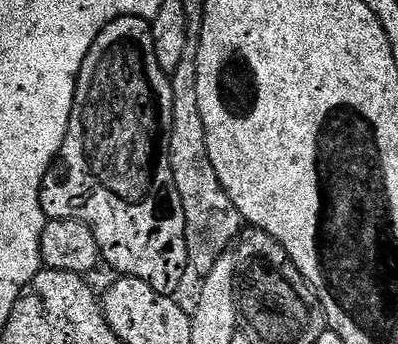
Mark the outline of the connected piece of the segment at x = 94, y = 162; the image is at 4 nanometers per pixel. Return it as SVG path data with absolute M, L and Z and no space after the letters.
M121 17L116 19L111 25L104 27L104 31L100 31L96 43L92 43L92 47L84 59L84 67L80 67L74 87L74 106L72 107L66 138L54 164L50 166L50 170L44 175L42 190L40 191L40 203L47 218L60 221L83 221L92 231L92 235L96 235L101 260L105 264L107 261L115 269L115 274L144 279L144 283L148 283L156 291L167 295L177 294L177 289L181 287L186 273L188 274L184 207L180 203L180 191L176 191L176 179L170 162L170 132L172 131L173 114L170 77L162 70L156 59L156 47L152 39L150 21L144 17Z

